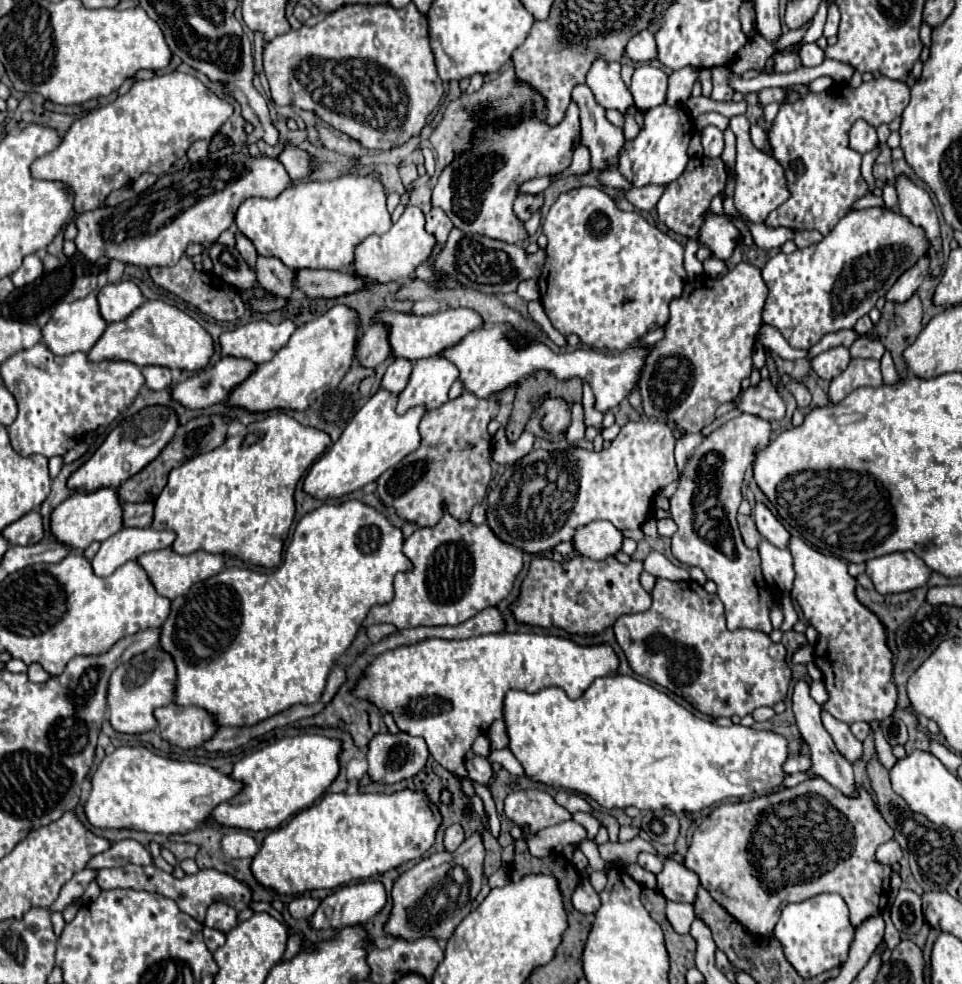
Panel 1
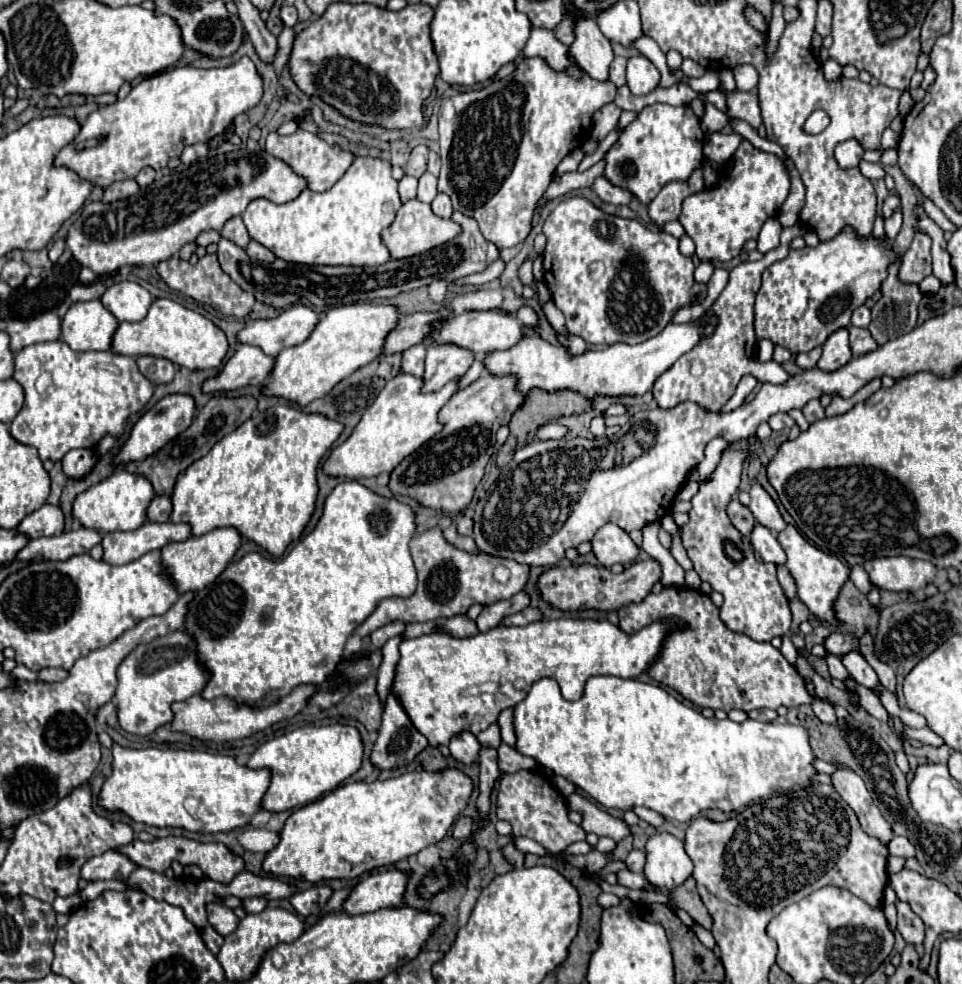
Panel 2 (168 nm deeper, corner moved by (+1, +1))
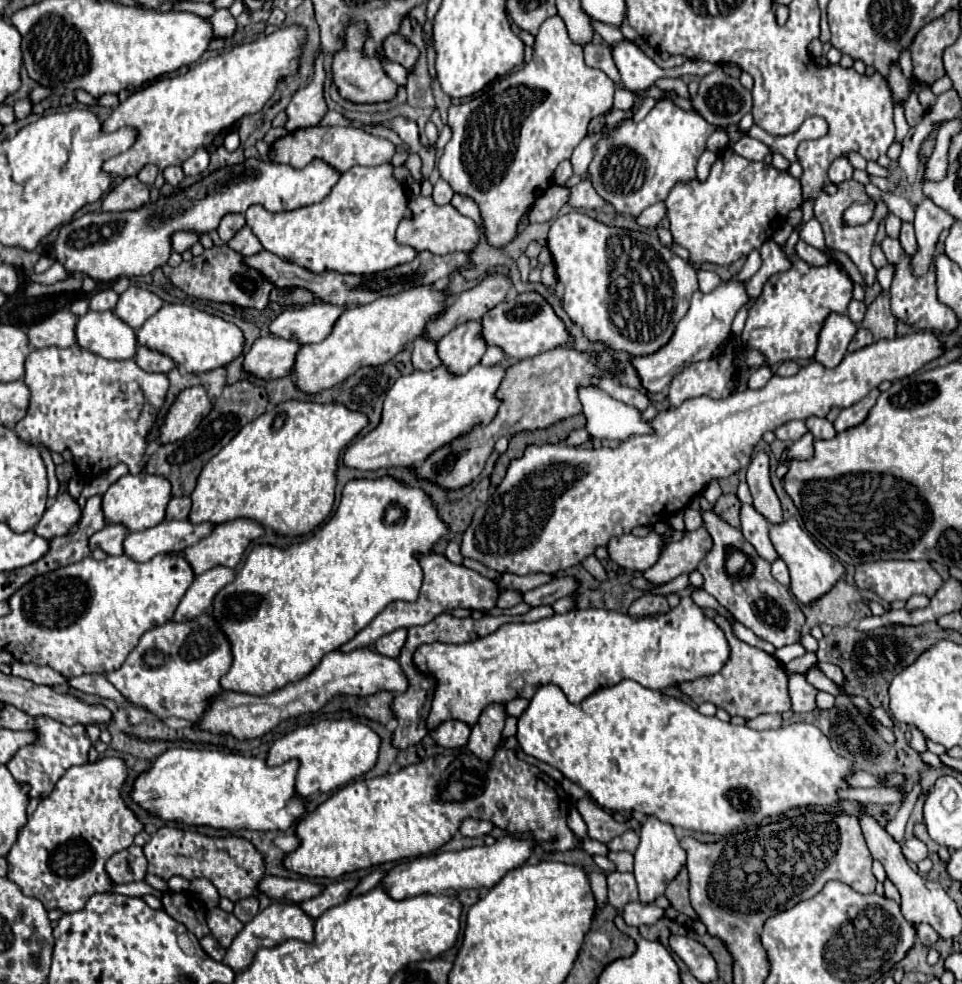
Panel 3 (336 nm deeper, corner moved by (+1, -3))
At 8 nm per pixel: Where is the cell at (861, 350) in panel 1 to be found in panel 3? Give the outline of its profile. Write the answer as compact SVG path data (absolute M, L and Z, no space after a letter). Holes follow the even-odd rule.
M860 327L860 329L856 331L856 335L854 335L852 343L848 345L848 353L854 353L854 351L858 351L858 349L862 349L862 347L868 347L870 343L874 343L874 339L872 339L870 331L866 331L864 327Z

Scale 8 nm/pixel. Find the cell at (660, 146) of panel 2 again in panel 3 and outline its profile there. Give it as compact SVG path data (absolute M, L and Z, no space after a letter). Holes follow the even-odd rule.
M660 101L640 123L626 121L622 127L618 127L616 131L612 131L604 139L600 139L600 143L596 147L596 155L588 167L594 189L608 203L612 203L618 213L638 217L646 207L650 207L658 201L664 201L666 195L678 183L688 183L688 181L696 179L698 157L706 151L706 139L712 131L714 131L714 125L706 123L698 113L684 111L684 109L676 107L672 101Z

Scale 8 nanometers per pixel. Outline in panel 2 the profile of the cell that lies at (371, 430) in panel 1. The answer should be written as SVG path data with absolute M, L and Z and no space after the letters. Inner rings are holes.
M400 373L384 389L378 393L374 403L366 409L364 417L352 431L352 435L338 447L332 449L330 457L324 463L324 473L332 477L376 477L380 473L392 473L394 467L412 455L418 447L422 447L428 439L442 431L442 423L438 421L438 411L448 403L448 399L458 391L460 377L446 383L440 391L424 393L422 379L414 375Z

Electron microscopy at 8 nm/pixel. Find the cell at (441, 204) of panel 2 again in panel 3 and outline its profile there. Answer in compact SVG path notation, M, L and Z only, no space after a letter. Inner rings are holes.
M438 179L438 183L434 185L434 193L432 193L432 199L436 205L448 205L450 199L452 199L454 191L452 187L444 181L444 179Z

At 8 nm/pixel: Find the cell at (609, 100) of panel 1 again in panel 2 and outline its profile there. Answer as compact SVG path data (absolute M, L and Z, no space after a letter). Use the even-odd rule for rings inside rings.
M590 17L574 19L574 43L570 53L580 63L580 67L594 79L608 79L608 67L614 59L610 41L598 31L598 25Z

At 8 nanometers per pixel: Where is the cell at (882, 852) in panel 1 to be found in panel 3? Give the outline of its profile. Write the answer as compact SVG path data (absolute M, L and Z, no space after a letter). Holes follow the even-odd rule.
M912 837L912 839L908 839L908 841L902 843L902 853L904 853L904 857L906 857L908 861L912 861L912 863L918 863L918 861L922 861L924 857L928 857L926 845L924 845L920 839L916 839L916 837Z

